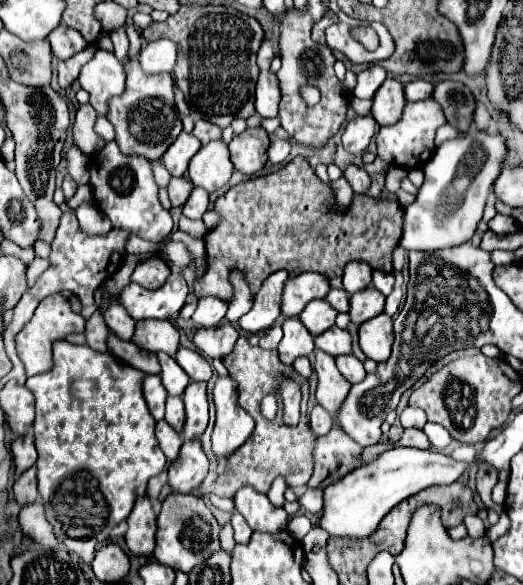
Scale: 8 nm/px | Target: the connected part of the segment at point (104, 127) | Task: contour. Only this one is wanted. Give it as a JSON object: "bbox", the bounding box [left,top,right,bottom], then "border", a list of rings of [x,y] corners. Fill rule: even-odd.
{"bbox":[95,116,115,142],"border":[[[101,116],[101,118],[97,118],[97,122],[95,122],[95,132],[97,132],[105,142],[113,140],[113,136],[115,136],[111,122],[109,122],[107,118],[103,118],[103,116]]]}

